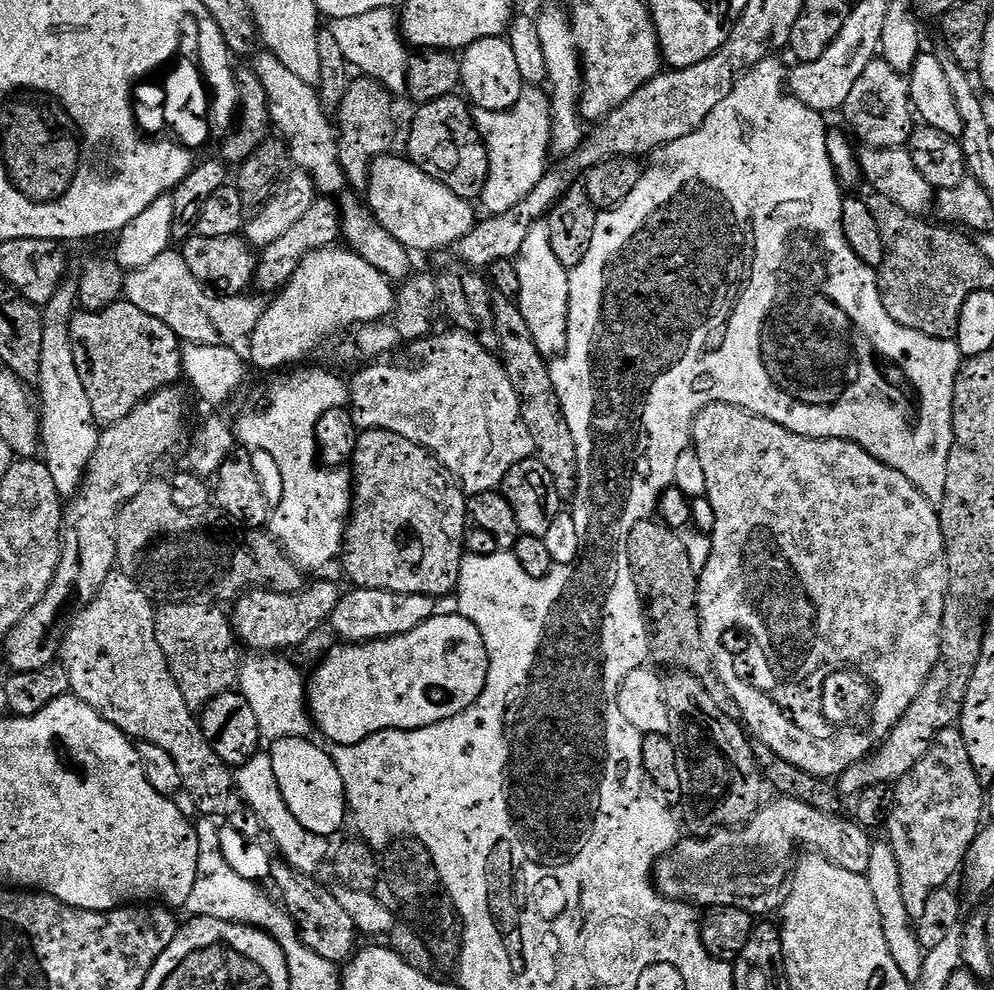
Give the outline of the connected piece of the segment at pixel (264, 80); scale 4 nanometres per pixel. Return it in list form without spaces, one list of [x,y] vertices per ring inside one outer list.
[[[257,51],[255,60],[255,79],[262,86],[262,90],[266,90],[268,115],[275,131],[277,128],[281,132],[279,135],[287,147],[291,163],[309,175],[317,193],[328,198],[336,198],[336,195],[347,186],[349,177],[346,175],[345,165],[340,162],[337,129],[333,121],[332,124],[328,121],[331,119],[322,106],[319,91],[313,85],[302,82],[302,78],[295,76],[291,70],[286,70],[286,66],[278,62],[273,52]]]

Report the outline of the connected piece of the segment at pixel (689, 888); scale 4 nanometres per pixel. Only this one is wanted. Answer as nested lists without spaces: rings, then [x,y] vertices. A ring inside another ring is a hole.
[[[780,796],[770,804],[765,803],[751,820],[737,829],[722,828],[711,836],[681,839],[676,847],[656,861],[654,883],[660,895],[667,900],[691,902],[704,910],[718,906],[734,906],[735,909],[746,910],[753,916],[768,914],[775,909],[777,911],[783,903],[784,889],[795,867],[794,847],[798,844],[816,848],[820,851],[817,853],[825,859],[850,873],[867,873],[873,839],[869,838],[871,835],[859,824],[848,820],[844,819],[844,816],[822,813],[800,801]]]

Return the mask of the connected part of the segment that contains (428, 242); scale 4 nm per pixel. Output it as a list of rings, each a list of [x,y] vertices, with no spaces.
[[[395,154],[380,156],[370,165],[370,171],[366,176],[366,181],[368,180],[366,203],[371,208],[373,216],[401,246],[408,249],[409,253],[436,252],[439,248],[450,247],[451,244],[452,247],[459,245],[460,240],[469,236],[478,223],[478,216],[472,213],[473,205],[461,196],[455,196],[445,184],[423,172],[417,164],[413,164],[403,155],[400,156]]]

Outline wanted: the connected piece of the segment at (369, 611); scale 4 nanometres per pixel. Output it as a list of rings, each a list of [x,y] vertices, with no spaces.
[[[353,587],[352,592],[345,591],[338,606],[334,606],[330,628],[340,635],[344,642],[363,642],[366,640],[384,640],[388,636],[404,636],[410,630],[422,626],[432,616],[437,615],[437,601],[422,594],[394,594],[386,590],[370,590]]]

